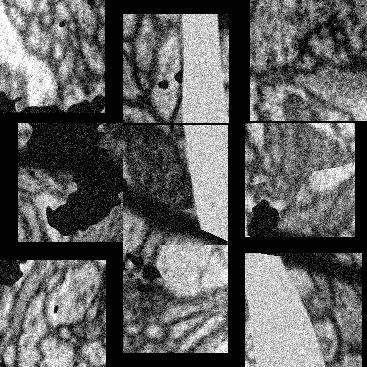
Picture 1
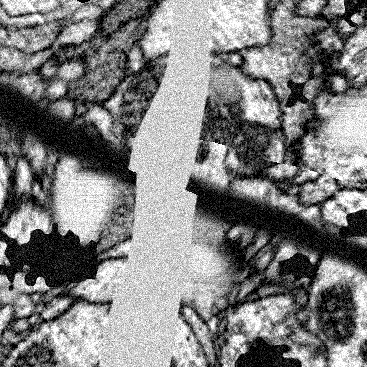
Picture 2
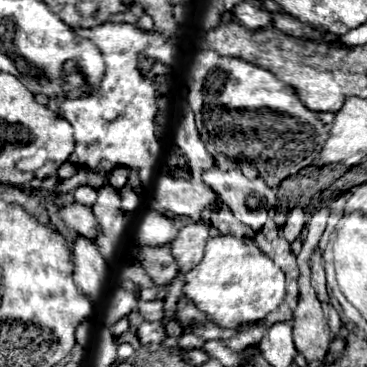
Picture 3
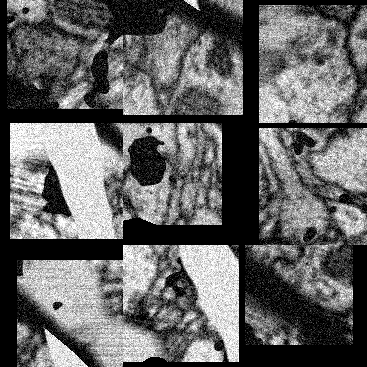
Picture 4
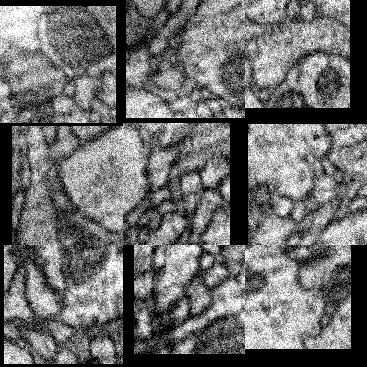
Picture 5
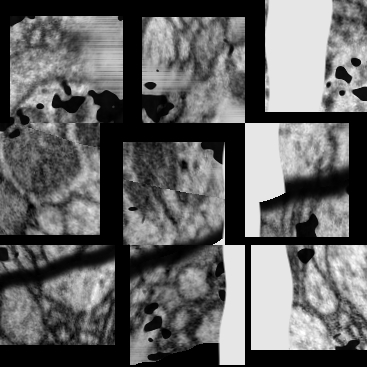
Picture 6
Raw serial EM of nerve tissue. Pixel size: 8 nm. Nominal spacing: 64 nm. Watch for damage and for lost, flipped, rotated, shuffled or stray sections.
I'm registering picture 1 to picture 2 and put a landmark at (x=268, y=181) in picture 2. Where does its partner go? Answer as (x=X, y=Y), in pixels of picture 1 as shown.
(x=251, y=135)

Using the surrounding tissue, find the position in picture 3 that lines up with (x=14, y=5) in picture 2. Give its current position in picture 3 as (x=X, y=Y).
(x=348, y=291)

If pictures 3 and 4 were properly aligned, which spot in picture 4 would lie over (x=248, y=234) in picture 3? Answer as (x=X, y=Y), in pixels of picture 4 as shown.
(x=117, y=94)

